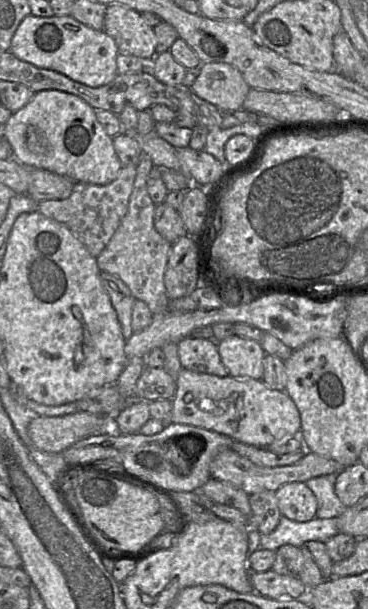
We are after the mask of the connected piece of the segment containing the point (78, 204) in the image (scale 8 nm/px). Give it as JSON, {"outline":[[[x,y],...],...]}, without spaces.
{"outline":[[[137,165],[121,168],[118,177],[108,185],[75,183],[72,194],[63,200],[45,200],[38,203],[38,211],[48,218],[65,224],[97,258],[107,246],[126,215],[133,190]]]}

